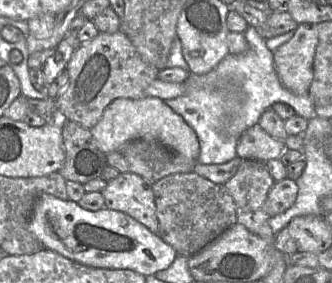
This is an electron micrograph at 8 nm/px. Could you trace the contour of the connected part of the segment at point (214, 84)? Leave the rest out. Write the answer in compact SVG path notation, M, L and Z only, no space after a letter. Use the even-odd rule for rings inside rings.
M249 25L244 32L244 37L248 43L248 49L245 53L229 53L210 72L203 75L190 74L185 81L186 92L179 97L164 100L164 102L177 114L181 115L186 123L196 132L200 145L197 162L200 164L223 164L237 157L236 147L239 138L230 136L223 130L223 122L228 113L228 96L225 89L228 85L234 85L240 93L241 116L247 128L258 124L263 112L277 102L290 105L295 110L296 115L308 121L316 116L314 103L308 93L302 95L294 94L281 83L275 70L273 52L267 48L265 44L266 39L257 32L257 29Z

